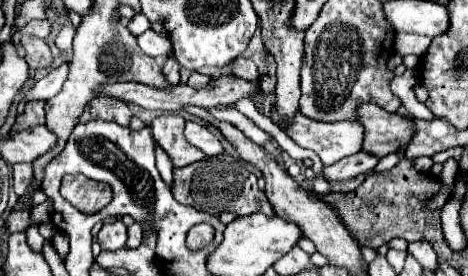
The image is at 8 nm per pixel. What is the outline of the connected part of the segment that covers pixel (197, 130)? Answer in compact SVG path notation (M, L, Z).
M189 120L187 124L185 124L185 138L193 144L193 146L197 146L199 150L203 150L207 156L217 156L217 154L221 154L223 152L223 148L221 148L221 142L203 126L203 124L199 124L199 122L193 122L193 120Z

